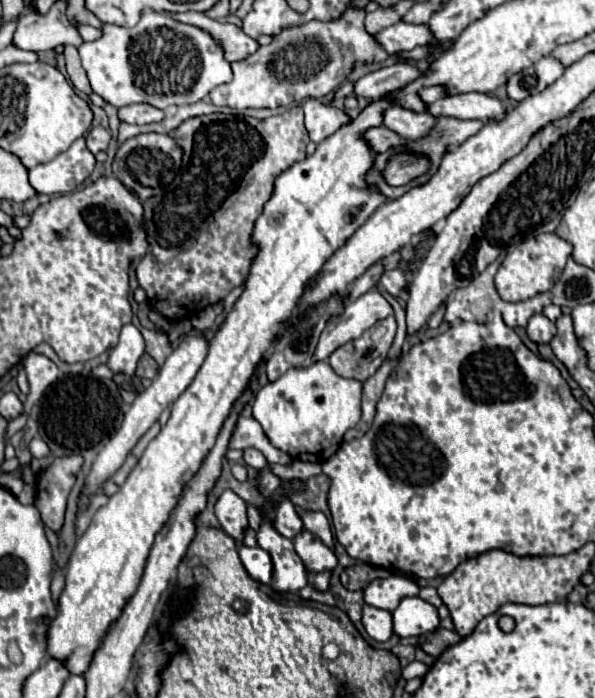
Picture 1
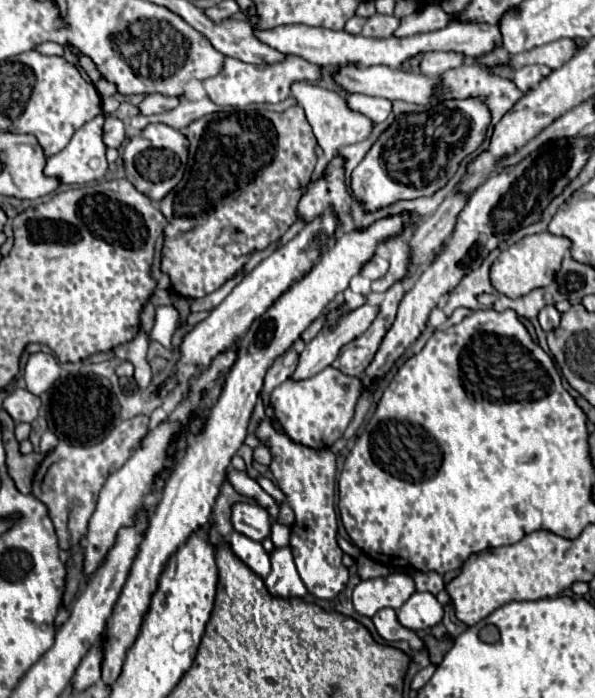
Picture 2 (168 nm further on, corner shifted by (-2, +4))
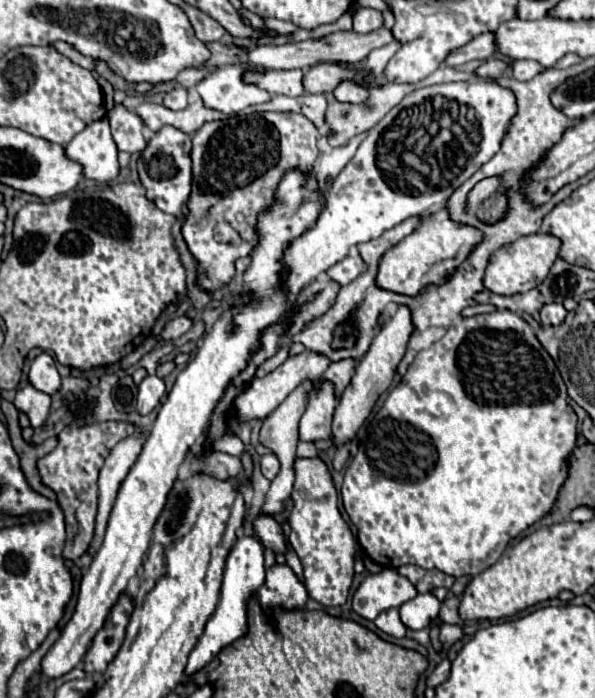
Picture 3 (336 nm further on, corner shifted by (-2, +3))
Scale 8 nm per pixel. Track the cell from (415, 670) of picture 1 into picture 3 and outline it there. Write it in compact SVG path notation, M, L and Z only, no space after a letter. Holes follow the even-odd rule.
M391 608L391 610L381 612L381 614L375 618L375 626L377 626L381 632L393 636L393 638L403 638L405 632L407 632L407 628L403 626L403 622L401 622L401 618L399 618L399 610L397 610L397 608Z

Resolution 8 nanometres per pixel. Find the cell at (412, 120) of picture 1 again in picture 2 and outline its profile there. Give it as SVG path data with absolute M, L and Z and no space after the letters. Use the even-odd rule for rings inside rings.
M349 95L345 99L345 103L355 113L361 113L361 115L369 117L373 123L385 121L385 117L391 113L391 101L369 97L369 95Z

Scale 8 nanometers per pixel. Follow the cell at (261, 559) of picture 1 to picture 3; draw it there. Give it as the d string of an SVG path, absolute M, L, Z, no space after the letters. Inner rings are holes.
M239 536L227 556L225 564L225 576L223 576L223 586L221 586L221 602L211 616L211 620L205 626L203 636L199 638L195 650L189 654L189 664L187 664L187 674L197 672L203 668L209 660L213 660L219 650L239 636L247 632L247 600L259 590L259 586L265 582L265 566L263 566L263 546L259 544L257 538L253 536Z

